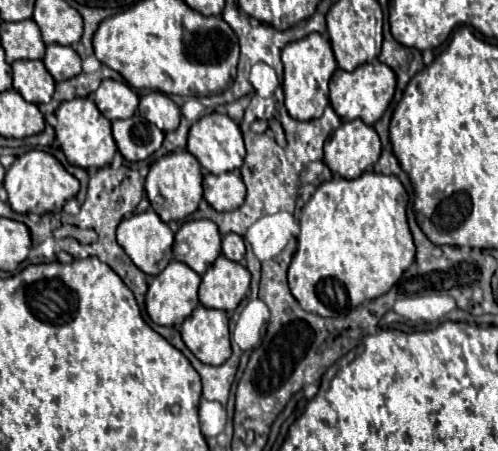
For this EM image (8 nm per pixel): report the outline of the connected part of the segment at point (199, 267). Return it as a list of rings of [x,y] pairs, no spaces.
[[[188,220],[174,238],[174,258],[188,264],[196,274],[204,274],[220,256],[220,232],[214,222]]]

